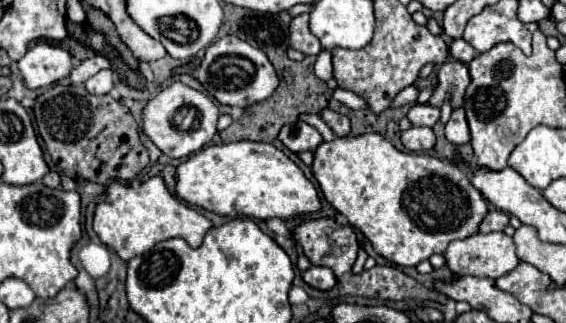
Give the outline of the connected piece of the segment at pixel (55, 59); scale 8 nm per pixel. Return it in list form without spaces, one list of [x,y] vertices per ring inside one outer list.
[[[37,42],[31,46],[25,56],[17,62],[17,70],[27,88],[37,90],[43,86],[51,86],[69,76],[73,64],[71,54],[59,46]]]

